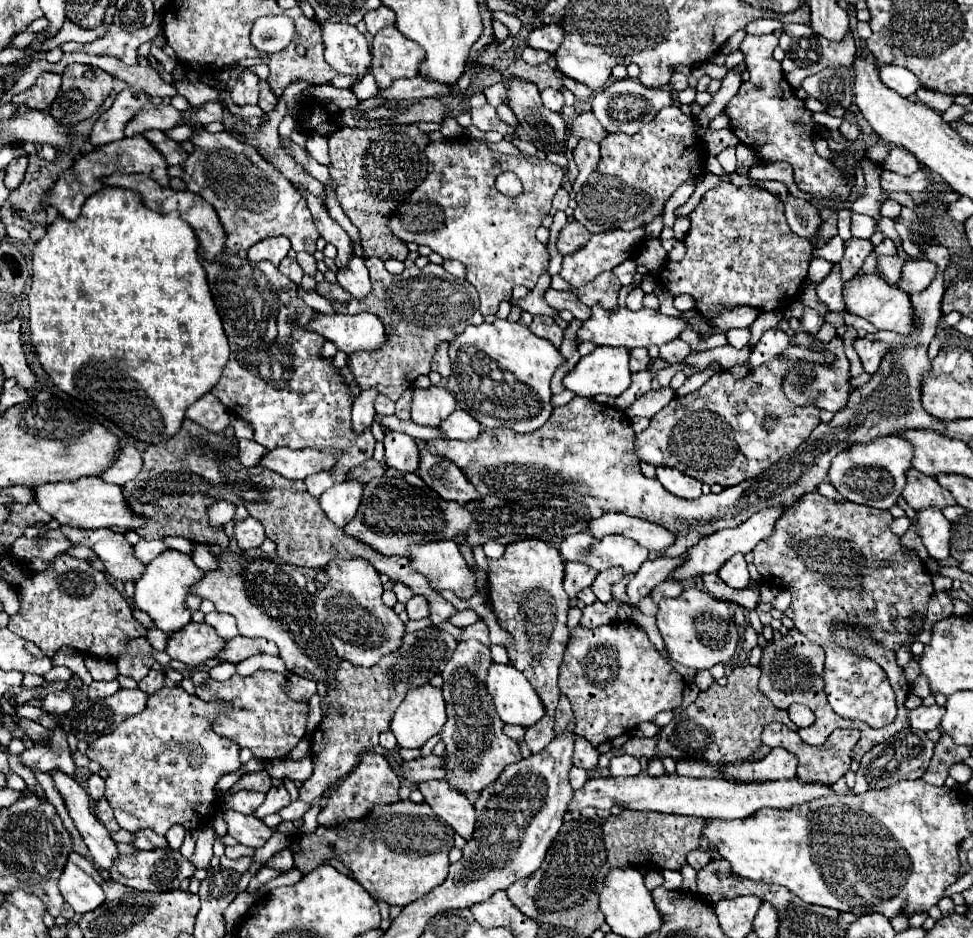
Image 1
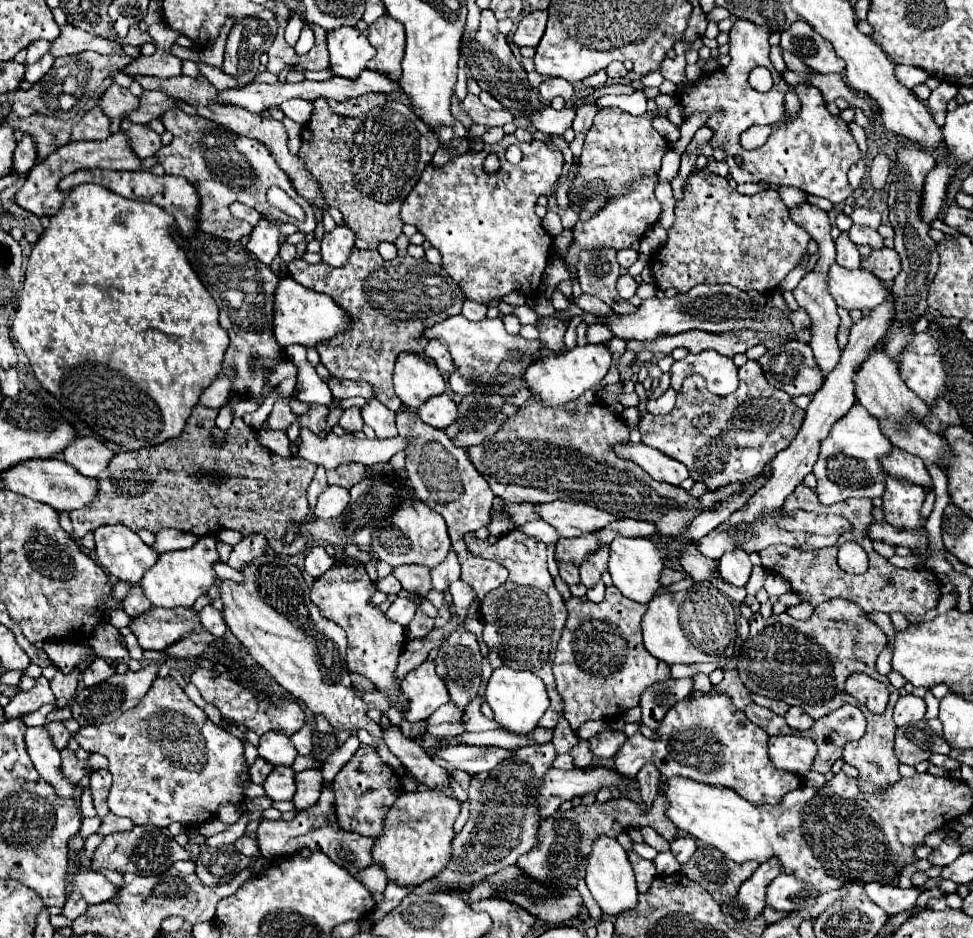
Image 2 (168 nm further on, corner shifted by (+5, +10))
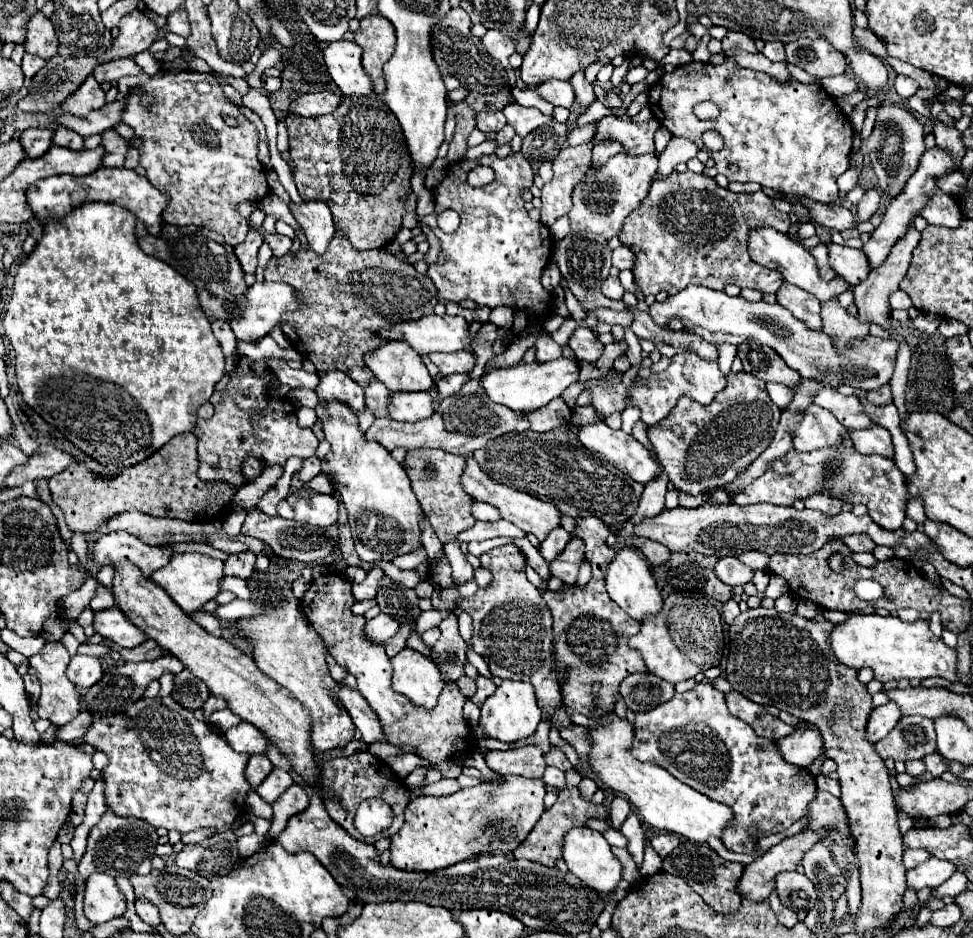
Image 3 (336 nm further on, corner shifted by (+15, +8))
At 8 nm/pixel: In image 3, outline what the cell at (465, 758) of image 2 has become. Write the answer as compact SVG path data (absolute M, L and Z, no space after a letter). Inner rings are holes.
M522 746L506 752L492 750L484 754L484 760L500 776L518 774L526 778L542 778L542 772L546 768L544 752L536 746Z

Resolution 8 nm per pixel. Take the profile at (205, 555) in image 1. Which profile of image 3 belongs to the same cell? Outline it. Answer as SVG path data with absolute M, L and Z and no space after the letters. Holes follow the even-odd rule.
M226 576L220 578L220 590L230 590L238 598L244 598L244 600L250 598L250 590L246 586L246 580L242 580L242 578L226 578Z

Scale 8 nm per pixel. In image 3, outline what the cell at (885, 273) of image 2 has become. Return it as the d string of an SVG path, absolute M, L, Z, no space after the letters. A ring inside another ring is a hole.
M828 244L830 248L830 266L838 272L838 276L846 278L852 286L860 284L868 278L870 260L864 254L864 250L858 248L846 248L840 244Z

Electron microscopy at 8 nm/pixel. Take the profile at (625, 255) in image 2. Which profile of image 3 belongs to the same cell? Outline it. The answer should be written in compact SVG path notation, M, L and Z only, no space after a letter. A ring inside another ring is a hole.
M626 246L616 248L612 252L612 266L618 270L632 270L634 268L634 252Z

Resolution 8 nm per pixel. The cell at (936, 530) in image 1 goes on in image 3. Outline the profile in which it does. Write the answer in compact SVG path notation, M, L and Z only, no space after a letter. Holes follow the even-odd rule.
M848 442L848 450L816 450L816 452L794 452L772 464L772 470L766 470L752 486L746 486L732 502L736 504L758 504L772 502L782 506L792 506L796 498L806 498L814 492L838 494L852 504L864 504L868 508L868 516L886 530L902 528L906 518L906 502L908 502L908 482L906 476L896 468L894 460L880 458L876 454L864 456L852 448Z

